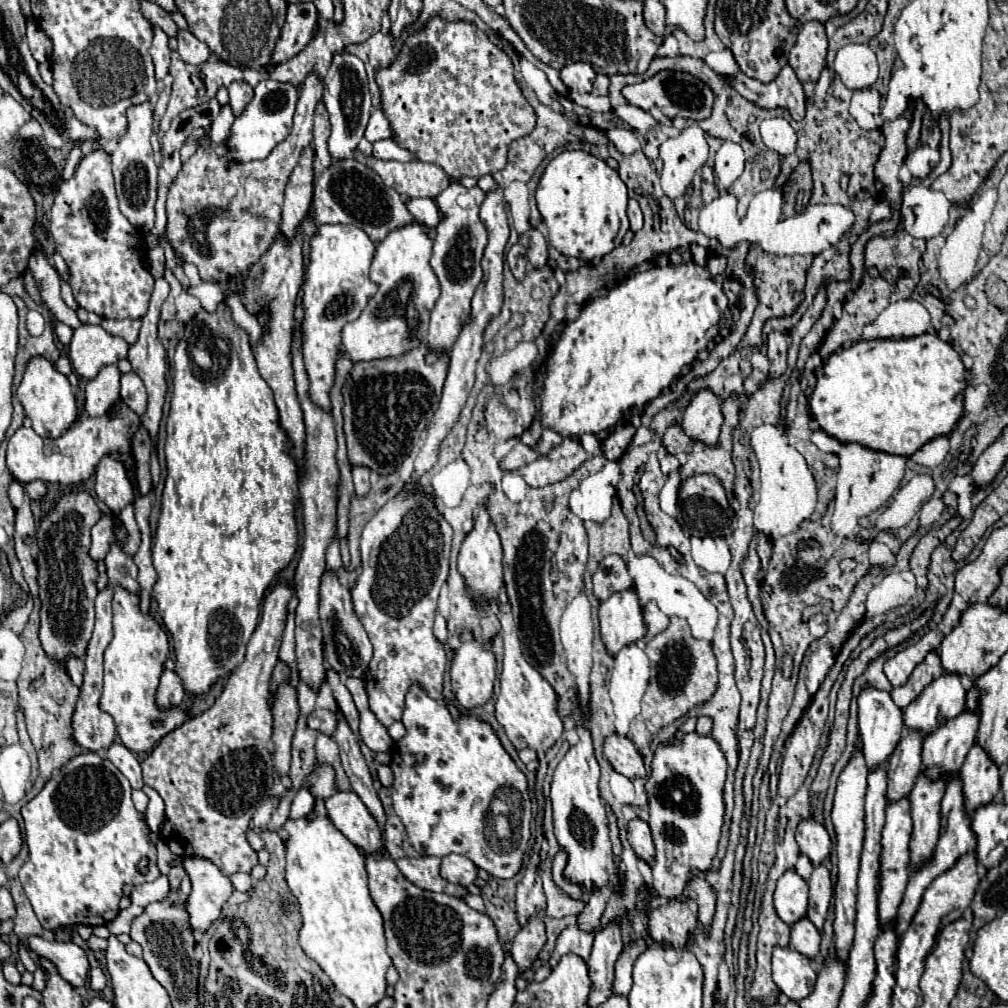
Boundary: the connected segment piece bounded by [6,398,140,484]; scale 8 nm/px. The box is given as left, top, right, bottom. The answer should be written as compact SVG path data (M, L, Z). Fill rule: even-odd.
M120 398L114 402L114 406L122 406L122 410L118 410L118 418L110 418L110 410L98 418L88 416L76 422L60 438L42 438L30 426L18 428L16 434L8 440L6 450L6 466L10 474L18 482L44 480L44 482L76 484L90 478L104 454L110 452L132 454L132 436L140 428L140 416L134 414L134 410L130 410Z

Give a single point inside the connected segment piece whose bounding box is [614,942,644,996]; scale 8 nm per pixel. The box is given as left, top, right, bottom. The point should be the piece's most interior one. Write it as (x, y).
(623, 980)

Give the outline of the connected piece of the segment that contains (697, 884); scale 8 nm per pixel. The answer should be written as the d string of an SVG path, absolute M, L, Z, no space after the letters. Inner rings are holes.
M696 874L690 882L688 882L688 886L686 886L686 890L688 888L692 888L694 892L696 892L696 904L698 904L698 920L708 928L710 926L710 920L712 920L712 914L714 914L714 902L716 902L716 898L714 898L714 892L712 892L712 888L710 888L710 884L706 882L706 878L704 878L704 874Z

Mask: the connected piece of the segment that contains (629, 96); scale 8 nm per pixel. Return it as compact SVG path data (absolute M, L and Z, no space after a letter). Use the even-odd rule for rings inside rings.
M660 70L652 78L630 84L622 88L622 96L632 104L646 112L650 112L658 122L664 122L664 118L690 118L690 120L706 120L712 114L714 106L714 92L710 86L706 86L700 78L694 78L688 72L676 72L676 70Z

